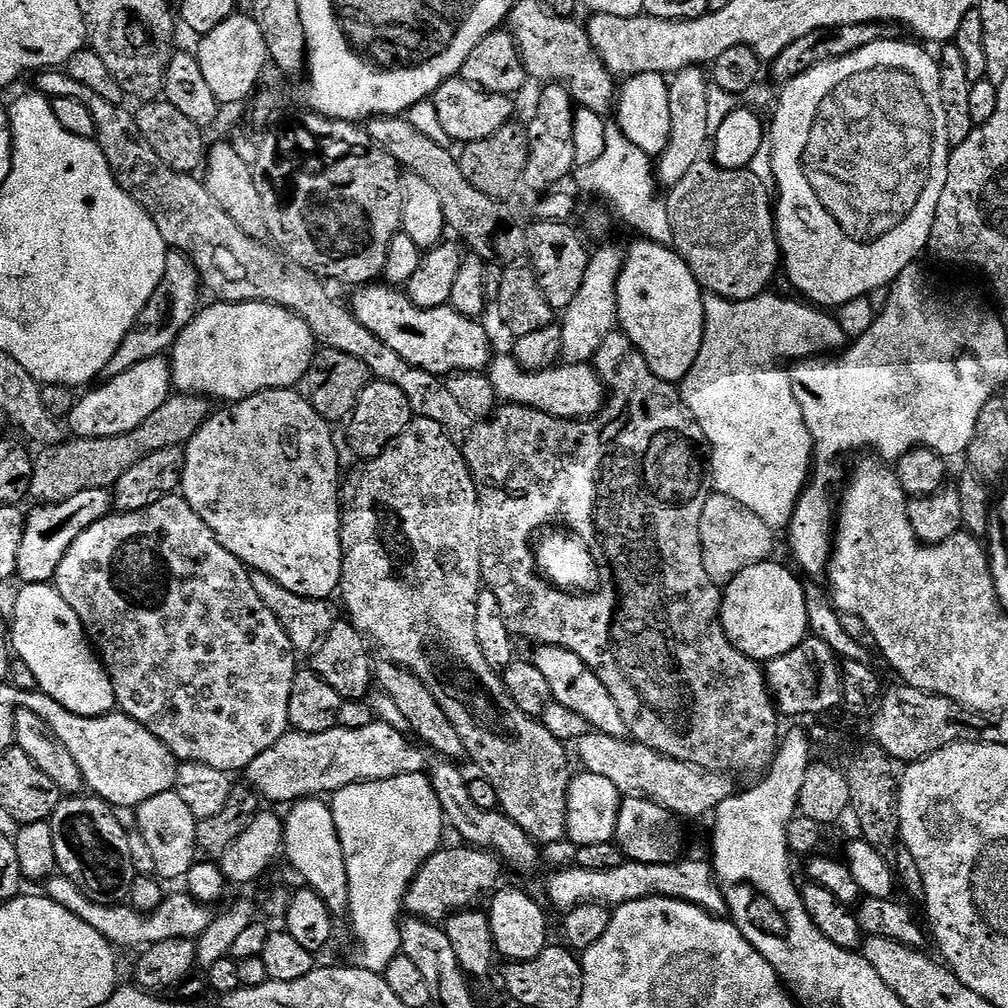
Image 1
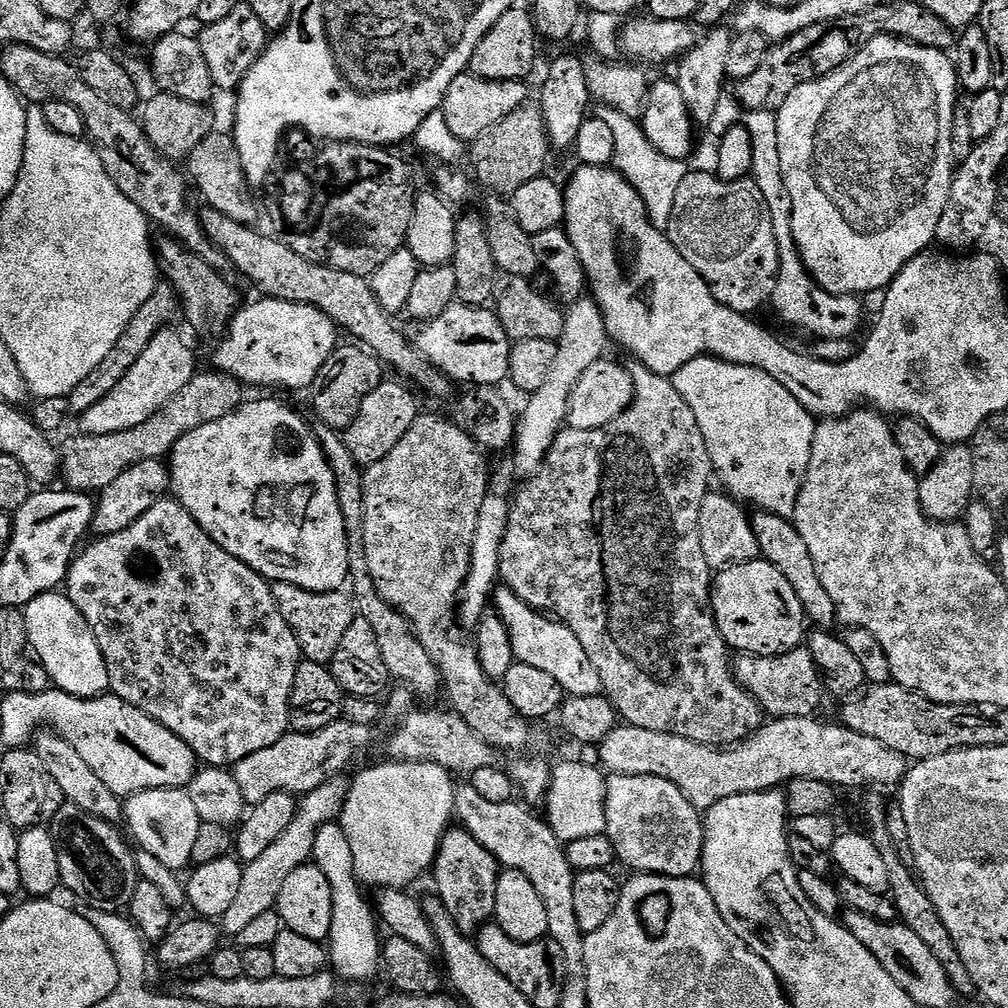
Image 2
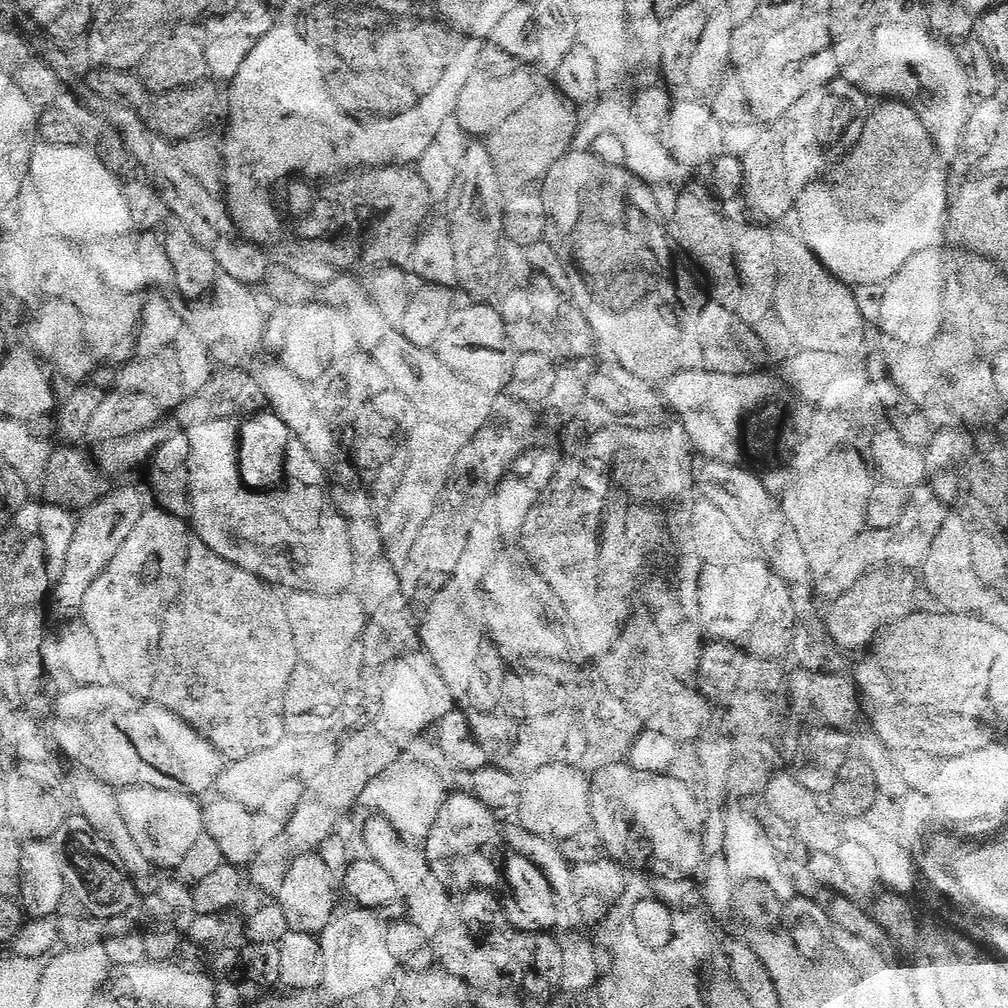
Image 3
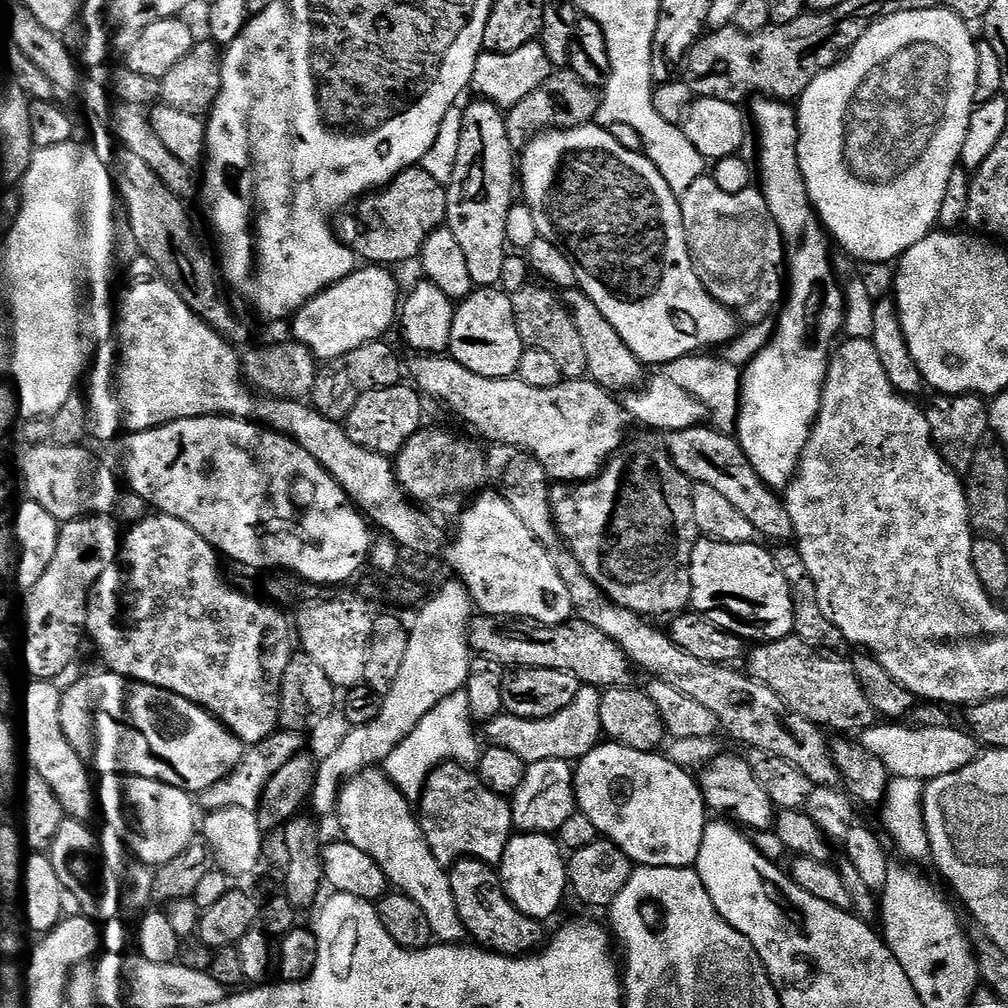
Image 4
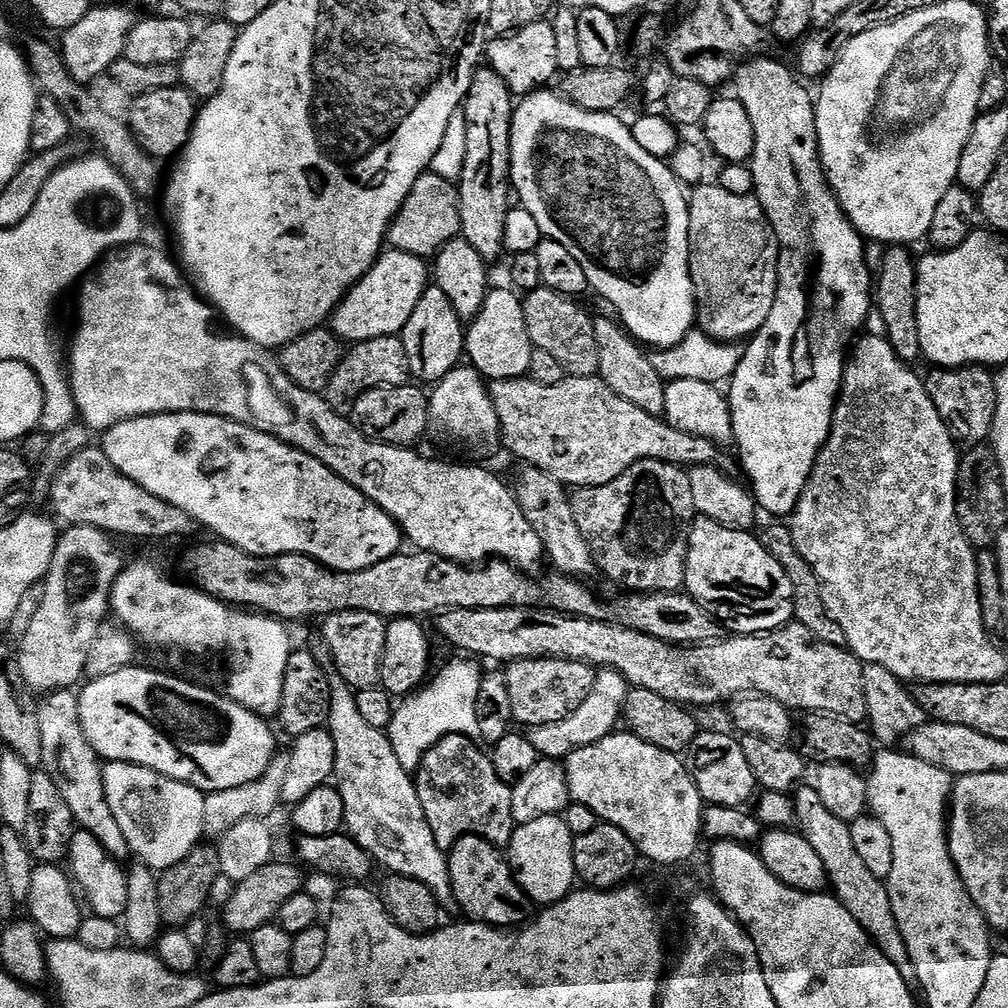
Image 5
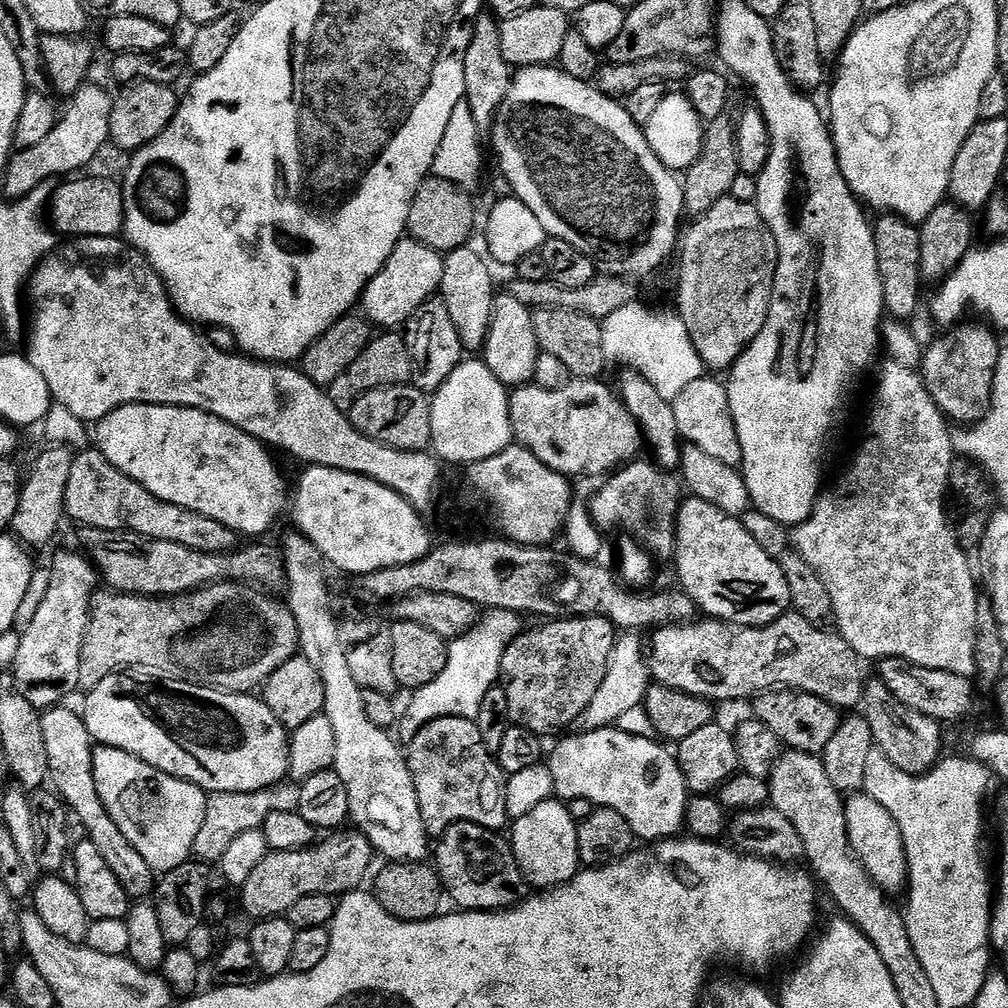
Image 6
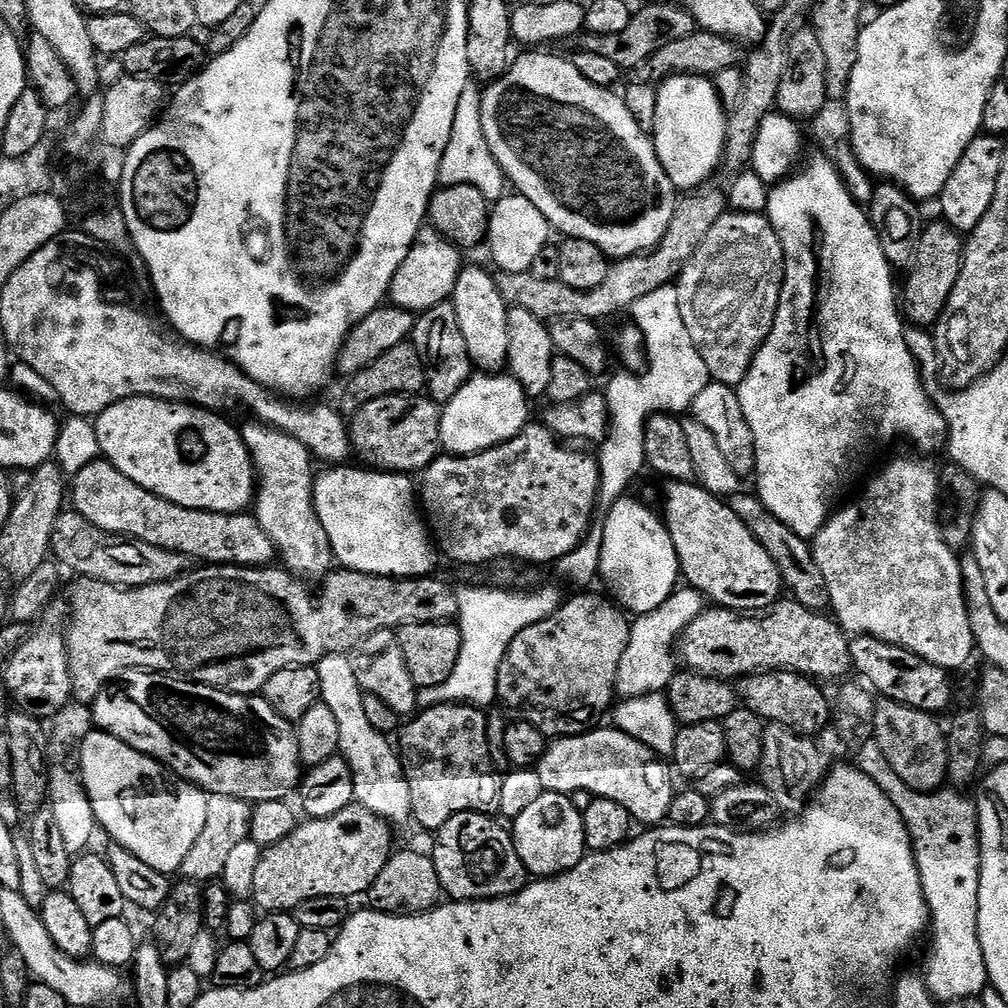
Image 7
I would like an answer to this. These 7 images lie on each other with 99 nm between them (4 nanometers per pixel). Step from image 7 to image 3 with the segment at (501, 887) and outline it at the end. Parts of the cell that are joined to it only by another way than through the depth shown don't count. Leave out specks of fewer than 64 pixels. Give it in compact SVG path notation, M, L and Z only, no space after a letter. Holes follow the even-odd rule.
M475 888L469 892L463 893L459 897L458 903L460 913L474 938L490 954L494 966L499 970L501 977L513 980L516 984L521 984L532 996L548 996L553 991L559 989L562 982L562 946L558 946L555 935L548 932L527 932L518 930L510 922L505 905L496 897L497 893L490 888Z

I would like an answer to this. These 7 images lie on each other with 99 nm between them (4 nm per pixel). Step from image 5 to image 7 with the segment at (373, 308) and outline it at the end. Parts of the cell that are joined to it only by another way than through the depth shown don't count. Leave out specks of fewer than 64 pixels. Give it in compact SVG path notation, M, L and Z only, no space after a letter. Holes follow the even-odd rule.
M421 228L412 244L410 254L406 254L406 262L402 262L402 266L398 266L398 274L394 274L391 303L395 307L405 308L410 313L419 314L427 308L451 301L452 291L458 282L458 274L462 267L460 256L461 249L451 244L442 234L438 234L435 228Z

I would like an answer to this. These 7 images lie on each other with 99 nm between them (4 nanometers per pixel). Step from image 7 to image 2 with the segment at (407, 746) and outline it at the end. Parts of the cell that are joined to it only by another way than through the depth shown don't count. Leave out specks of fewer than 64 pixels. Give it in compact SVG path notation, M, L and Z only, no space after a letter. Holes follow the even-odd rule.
M452 826L444 833L434 861L435 895L446 906L450 918L454 918L454 926L458 926L462 935L472 936L495 917L494 898L498 894L501 871L501 865L492 857L490 850L486 850L478 838L471 836L467 828Z

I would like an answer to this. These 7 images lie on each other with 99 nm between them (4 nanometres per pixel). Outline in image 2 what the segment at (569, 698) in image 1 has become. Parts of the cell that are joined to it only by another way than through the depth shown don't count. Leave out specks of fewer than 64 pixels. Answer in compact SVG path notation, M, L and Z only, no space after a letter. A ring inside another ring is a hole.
M506 586L495 589L494 608L509 632L513 654L519 663L535 666L545 674L550 674L550 678L554 678L554 682L558 682L558 686L562 686L569 697L601 695L598 670L594 670L594 662L590 662L590 654L582 650L582 642L578 642L574 630L570 630L551 615L522 602L522 598L515 596Z

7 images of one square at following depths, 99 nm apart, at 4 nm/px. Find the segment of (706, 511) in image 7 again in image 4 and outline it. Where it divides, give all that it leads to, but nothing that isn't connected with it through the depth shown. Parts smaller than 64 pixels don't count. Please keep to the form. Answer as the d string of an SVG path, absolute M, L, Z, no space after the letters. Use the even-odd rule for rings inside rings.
M697 539L690 562L690 582L691 607L695 611L725 612L720 614L733 616L728 618L737 625L744 624L743 631L749 637L760 636L756 638L765 641L793 635L796 628L796 603L792 600L792 588L780 569L777 557L773 553L771 556L760 542L728 544L725 540Z

